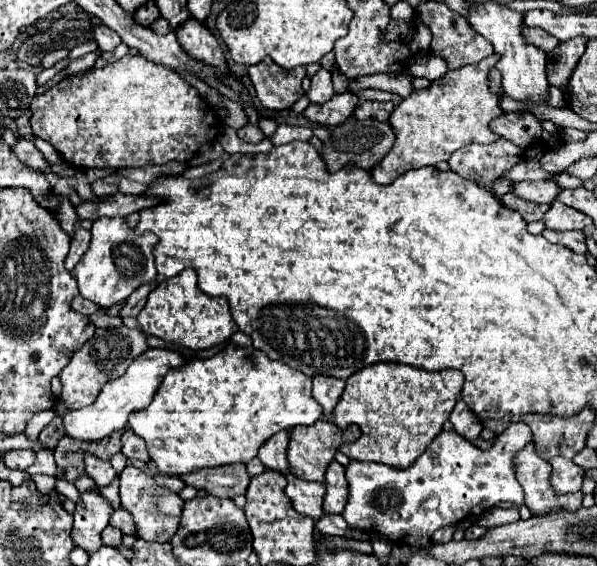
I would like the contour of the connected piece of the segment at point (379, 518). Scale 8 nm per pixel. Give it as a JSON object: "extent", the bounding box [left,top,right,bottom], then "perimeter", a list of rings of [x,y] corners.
{"extent":[343,424,533,550],"perimeter":[[[509,424],[493,442],[489,450],[479,450],[469,440],[459,436],[455,430],[441,432],[433,438],[427,450],[415,460],[411,468],[399,470],[385,464],[373,462],[357,462],[353,460],[347,466],[347,482],[349,482],[349,502],[345,506],[343,518],[349,526],[359,528],[363,532],[385,534],[391,542],[401,542],[411,548],[425,550],[431,544],[431,536],[435,530],[445,526],[455,526],[469,516],[479,516],[493,508],[497,502],[511,502],[515,506],[523,504],[521,486],[513,474],[513,454],[525,448],[527,442],[533,442],[533,434],[527,424]]]}

